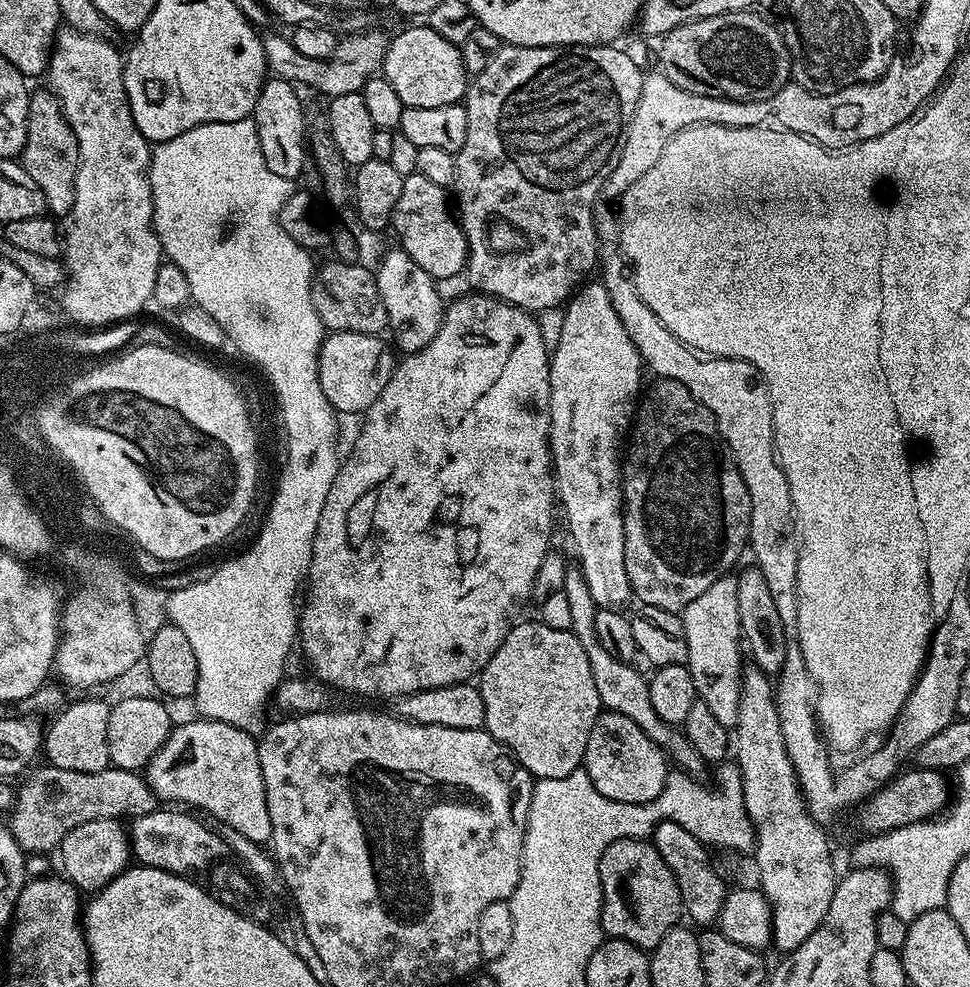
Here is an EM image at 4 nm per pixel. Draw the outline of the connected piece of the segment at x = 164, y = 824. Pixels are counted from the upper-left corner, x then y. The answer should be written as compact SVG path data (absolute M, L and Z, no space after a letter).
M157 810L145 816L137 816L131 821L130 852L137 865L146 868L165 868L167 872L180 874L185 871L184 864L206 863L207 865L209 862L219 862L225 859L224 837L215 827L207 828L196 817L199 815L191 811L172 811L176 812Z

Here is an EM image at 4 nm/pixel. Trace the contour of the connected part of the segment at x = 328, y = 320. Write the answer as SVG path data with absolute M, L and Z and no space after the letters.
M332 258L329 264L315 269L312 277L312 301L318 318L322 318L328 332L357 332L380 336L387 329L386 306L378 294L376 273L371 267L363 268L360 262L345 263Z

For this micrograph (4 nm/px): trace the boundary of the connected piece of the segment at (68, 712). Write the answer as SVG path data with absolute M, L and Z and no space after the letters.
M76 700L55 713L56 721L47 725L42 736L42 752L48 755L47 763L62 770L78 770L79 772L97 772L109 767L108 747L106 746L106 722L110 722L110 704L104 700Z

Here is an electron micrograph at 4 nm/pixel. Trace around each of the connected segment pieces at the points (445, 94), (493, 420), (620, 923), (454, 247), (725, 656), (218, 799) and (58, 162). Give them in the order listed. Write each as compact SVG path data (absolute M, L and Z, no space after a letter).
M427 26L408 28L389 39L382 76L394 86L405 108L461 103L470 83L469 74L462 66L459 47L446 42L442 34Z
M471 294L472 296L460 296L456 301L449 303L444 310L444 321L435 336L428 345L417 352L407 353L403 357L404 361L397 363L392 369L390 382L378 394L378 398L368 407L366 415L363 417L364 425L360 428L360 433L356 436L356 445L352 448L352 453L343 457L338 474L330 486L326 496L325 506L322 507L321 517L318 520L317 532L313 538L312 564L308 568L306 577L306 588L308 584L308 597L298 612L298 648L304 651L304 656L308 659L308 664L312 667L311 675L319 680L321 684L327 684L329 689L340 692L353 692L356 696L392 696L399 698L409 696L422 690L431 688L441 688L451 684L463 684L479 677L480 671L490 662L494 650L502 646L506 634L512 629L512 625L517 623L520 611L524 608L524 603L532 600L532 587L534 578L538 574L538 566L542 566L542 558L550 551L548 544L552 540L552 504L557 503L556 486L554 483L554 469L552 467L552 454L548 442L550 434L550 348L544 343L542 330L540 329L537 317L531 312L524 311L523 308L516 308L504 300L499 300L496 296L485 296L483 294Z
M647 839L619 840L606 850L600 859L600 881L602 882L602 910L600 925L604 928L605 937L613 940L625 940L634 946L651 950L662 942L669 928L677 927L679 916L682 916L680 891L674 874L670 874L670 866L662 862L662 854Z
M416 171L414 174L404 177L402 182L402 195L398 198L398 206L392 215L390 225L391 231L396 231L399 247L403 248L426 274L430 274L437 282L448 280L451 276L456 276L465 271L468 262L468 243L464 237L464 231L460 229L459 219L454 215L453 205L450 203L449 193L435 182L430 182L430 178L422 178L422 174Z
M729 574L720 576L710 586L686 606L682 613L684 629L686 630L686 650L688 651L688 669L690 678L696 687L696 695L699 700L706 702L706 706L729 730L735 729L738 722L738 702L740 701L740 677L744 674L745 665L740 664L740 650L742 654L742 637L740 635L740 623L738 622L738 586L736 576Z
M191 719L185 724L177 723L173 727L158 754L154 754L154 758L148 764L146 779L157 801L173 800L176 803L173 805L187 806L192 810L205 808L217 820L217 825L238 830L238 834L250 838L250 842L261 846L267 845L272 839L272 827L270 810L266 806L266 786L262 782L262 766L258 762L257 737L226 722Z
M47 90L33 91L28 97L28 129L22 163L26 174L30 174L38 190L42 190L45 209L53 217L67 216L70 206L74 206L74 182L79 157L78 138L74 138L74 130L70 130L56 97Z

